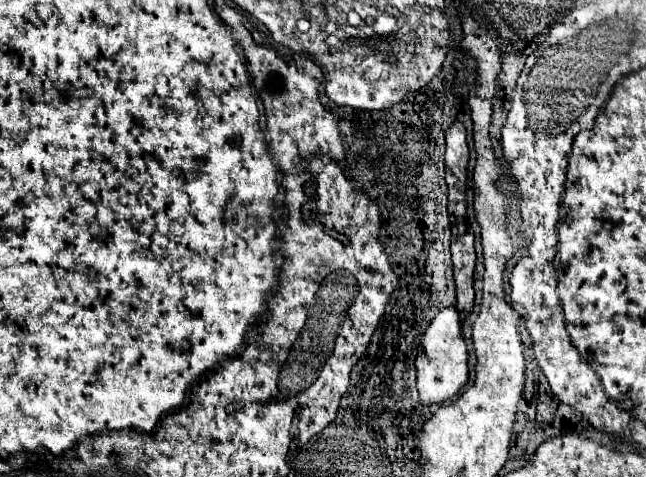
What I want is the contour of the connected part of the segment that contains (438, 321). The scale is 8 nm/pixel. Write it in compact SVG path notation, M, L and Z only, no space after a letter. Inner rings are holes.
M454 306L440 310L426 328L416 356L418 392L422 404L444 402L452 398L468 382L468 350L460 330L460 312Z

